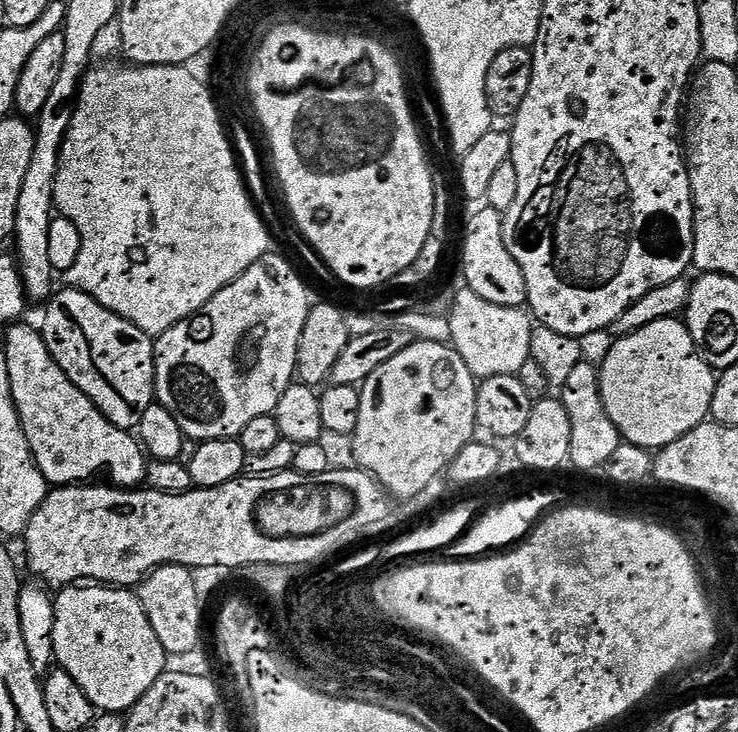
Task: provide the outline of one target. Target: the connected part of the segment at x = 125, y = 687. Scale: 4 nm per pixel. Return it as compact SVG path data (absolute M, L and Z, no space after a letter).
M69 586L55 597L54 603L55 663L72 675L97 709L127 713L166 671L164 647L139 599L131 591L115 586Z

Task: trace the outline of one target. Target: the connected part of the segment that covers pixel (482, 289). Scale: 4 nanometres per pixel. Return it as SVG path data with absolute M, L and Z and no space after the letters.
M484 206L481 212L476 212L468 220L464 228L464 281L474 294L486 302L500 307L523 309L528 302L528 287L526 278L520 269L520 263L512 257L512 251L504 242L504 222L501 213L491 206Z

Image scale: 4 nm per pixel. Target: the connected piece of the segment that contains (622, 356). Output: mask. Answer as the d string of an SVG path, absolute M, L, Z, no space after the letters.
M676 318L659 320L629 336L619 337L615 343L604 365L598 368L600 397L612 424L627 443L629 440L640 448L659 450L709 419L718 376L711 363L698 351L687 323Z

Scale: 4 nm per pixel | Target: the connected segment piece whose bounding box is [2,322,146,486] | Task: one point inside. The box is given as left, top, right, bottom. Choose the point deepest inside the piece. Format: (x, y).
(71, 441)

